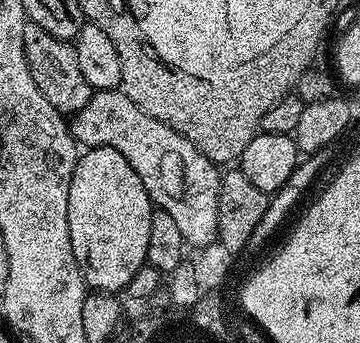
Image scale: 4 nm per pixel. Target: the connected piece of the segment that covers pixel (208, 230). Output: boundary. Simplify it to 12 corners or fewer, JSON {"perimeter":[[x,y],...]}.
{"perimeter":[[120,89],[71,114],[72,138],[134,167],[185,246],[217,240],[222,173]]}

